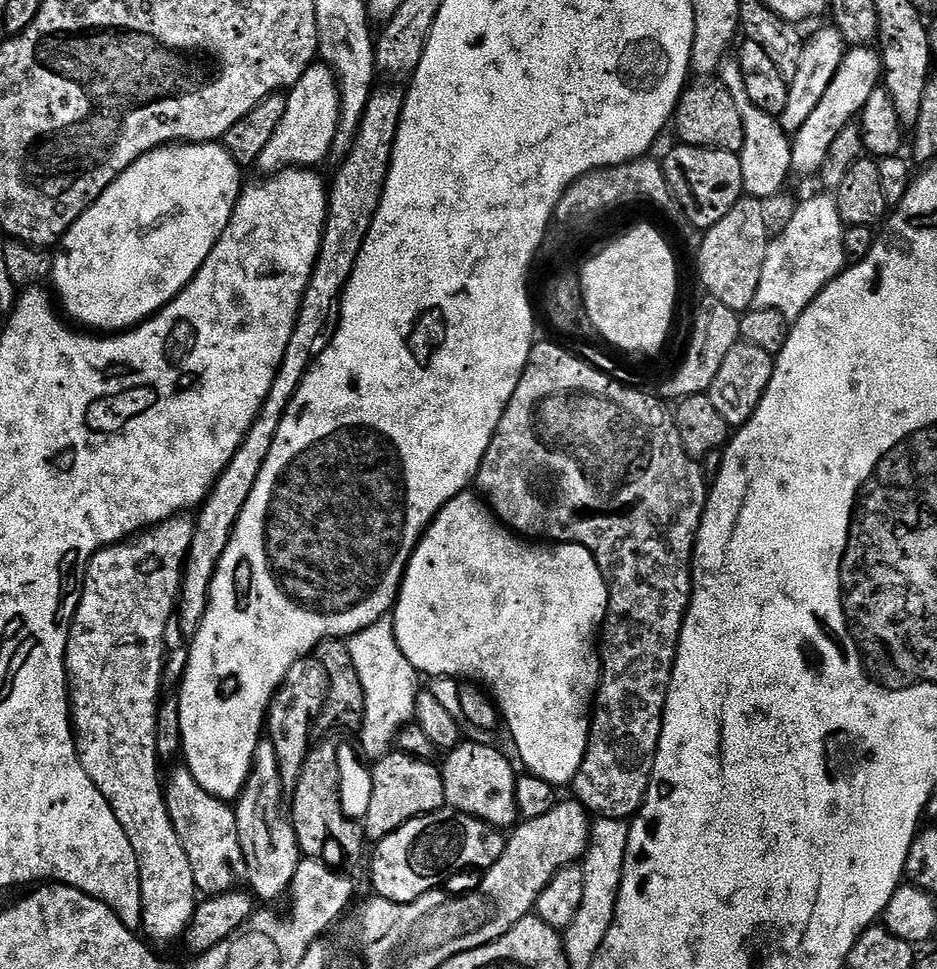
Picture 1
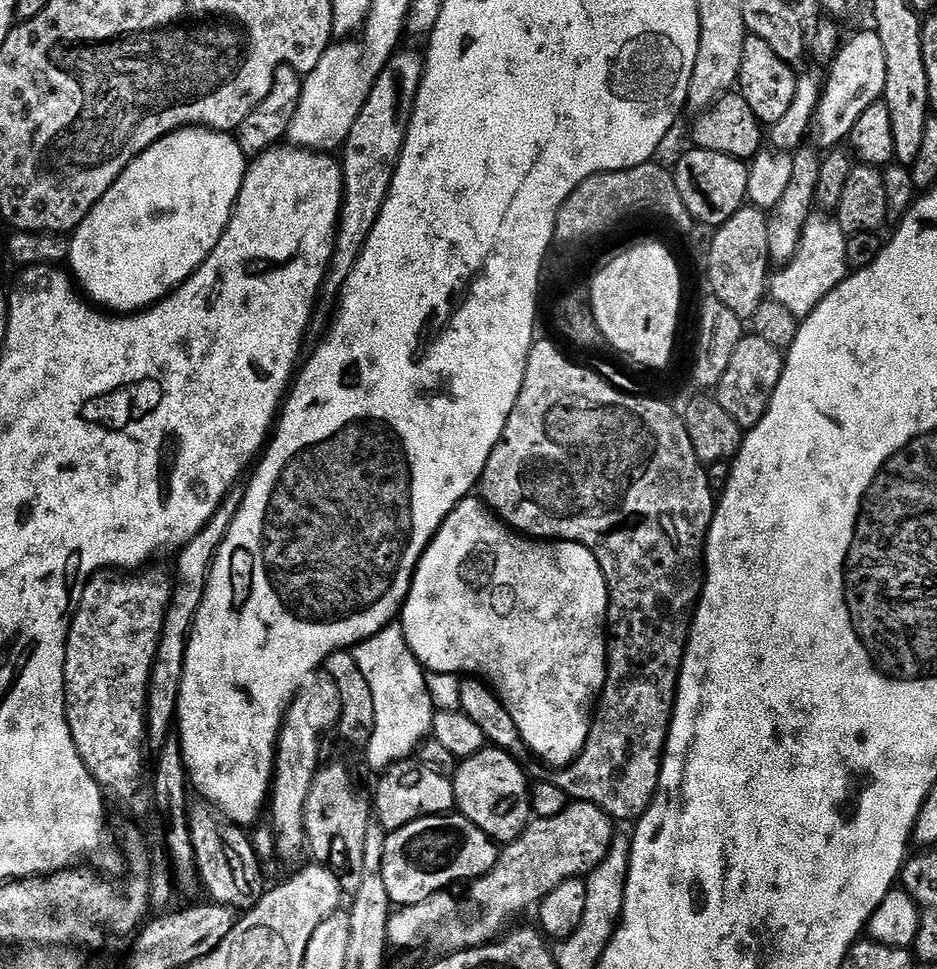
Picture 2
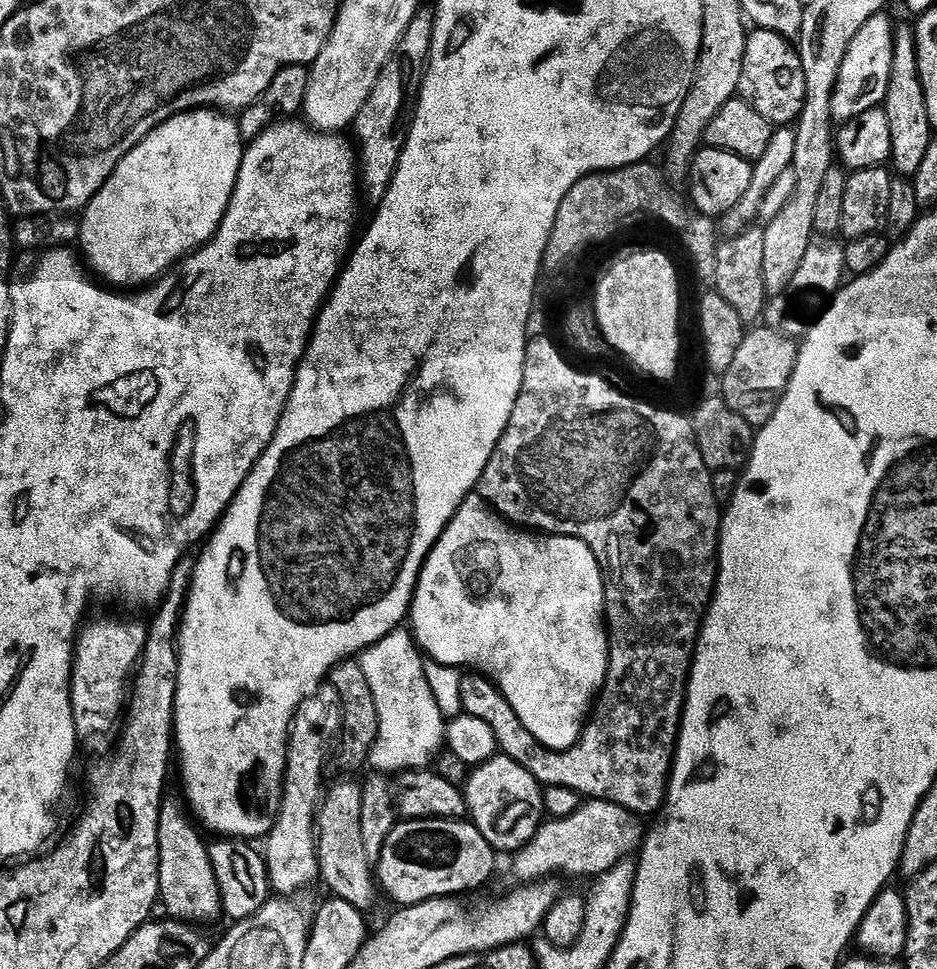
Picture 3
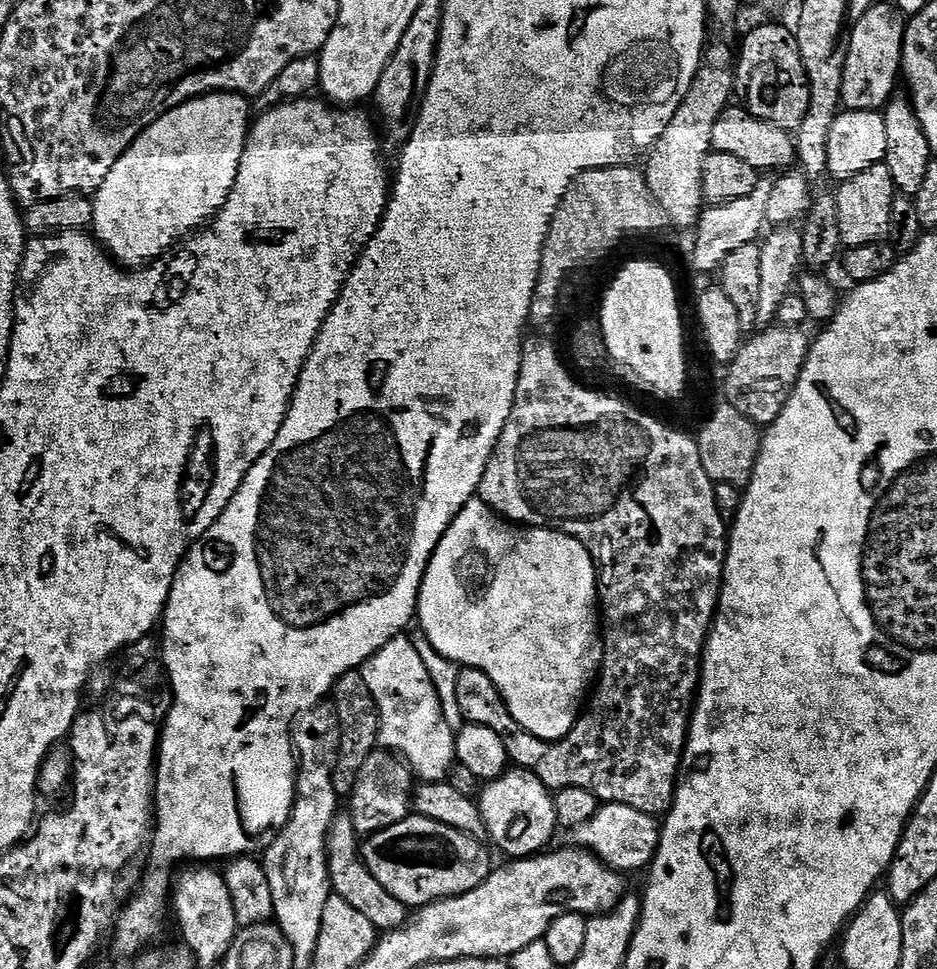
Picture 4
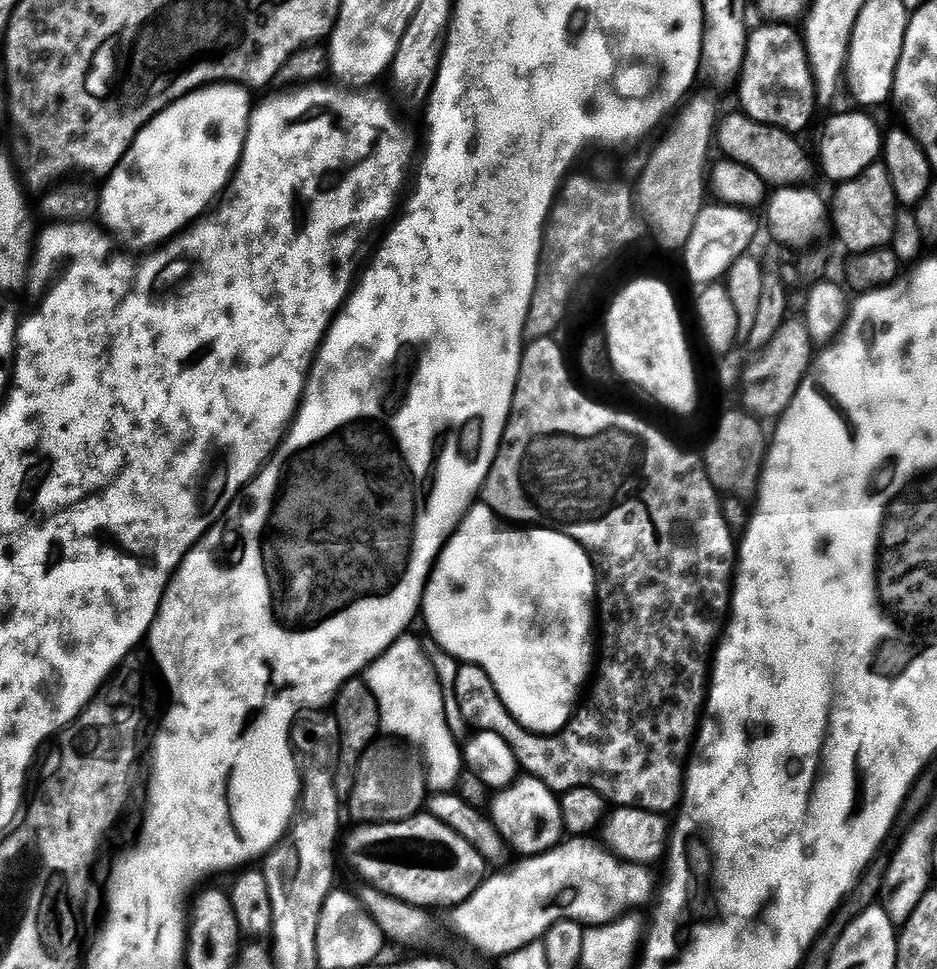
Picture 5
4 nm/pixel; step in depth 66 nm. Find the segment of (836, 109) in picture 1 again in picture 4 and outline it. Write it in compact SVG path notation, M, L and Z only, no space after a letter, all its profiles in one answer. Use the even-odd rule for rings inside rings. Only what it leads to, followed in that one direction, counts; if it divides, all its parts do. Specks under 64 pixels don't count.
M879 2L853 26L850 48L841 82L841 101L849 112L874 112L893 99L901 75L900 55L904 52L906 20L891 3Z

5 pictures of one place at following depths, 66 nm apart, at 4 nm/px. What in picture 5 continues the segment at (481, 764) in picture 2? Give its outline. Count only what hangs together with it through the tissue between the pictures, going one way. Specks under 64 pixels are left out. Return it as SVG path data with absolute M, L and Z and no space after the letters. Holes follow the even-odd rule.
M524 774L517 779L516 783L509 788L497 791L490 800L490 815L492 821L496 823L496 829L502 834L504 841L508 843L509 849L513 853L521 852L521 857L541 856L544 852L556 847L565 839L564 819L557 793L540 780L535 780L530 775Z

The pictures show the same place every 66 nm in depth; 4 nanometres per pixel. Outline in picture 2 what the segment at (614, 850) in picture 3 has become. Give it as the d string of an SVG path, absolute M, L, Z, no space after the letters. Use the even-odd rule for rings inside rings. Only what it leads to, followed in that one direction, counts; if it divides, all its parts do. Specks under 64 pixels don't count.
M579 802L569 803L568 807L562 810L562 814L554 814L554 818L533 819L528 829L513 844L503 845L494 867L481 877L484 884L480 884L480 892L476 892L476 900L472 900L472 904L484 904L484 916L472 916L472 920L460 920L460 924L448 924L448 932L440 936L440 948L449 948L451 953L454 953L464 952L468 948L482 948L493 943L519 912L526 911L531 904L532 907L539 905L544 896L550 894L550 890L554 890L554 886L594 871L612 845L614 839L612 827L614 827L612 817L601 808Z

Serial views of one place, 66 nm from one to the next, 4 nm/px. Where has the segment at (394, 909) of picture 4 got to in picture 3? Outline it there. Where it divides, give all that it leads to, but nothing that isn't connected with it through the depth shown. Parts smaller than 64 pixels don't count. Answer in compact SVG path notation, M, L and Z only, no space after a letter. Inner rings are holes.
M344 778L341 784L323 793L320 806L316 810L316 853L320 863L319 879L329 888L331 895L342 902L350 902L350 906L364 910L372 900L372 884L374 888L374 870L368 866L370 857L362 842L362 787L355 784L355 779Z

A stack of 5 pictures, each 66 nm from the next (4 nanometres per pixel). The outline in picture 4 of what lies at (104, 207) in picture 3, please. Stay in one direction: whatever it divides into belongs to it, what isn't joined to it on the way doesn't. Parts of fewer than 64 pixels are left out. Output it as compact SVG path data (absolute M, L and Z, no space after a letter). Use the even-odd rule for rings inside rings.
M234 92L197 96L158 117L133 139L118 162L114 162L110 174L106 174L92 200L95 239L107 249L113 261L119 262L125 269L139 270L153 260L159 260L177 242L203 229L206 222L223 208L232 192L244 146L248 143L248 104L245 97Z

